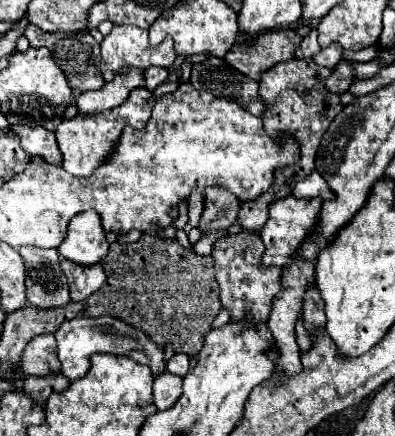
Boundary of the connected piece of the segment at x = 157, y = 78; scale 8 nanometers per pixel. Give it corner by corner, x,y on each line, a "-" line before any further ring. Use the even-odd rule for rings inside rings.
152,66
152,68
144,70
144,88
154,90
154,88
156,88
156,86
160,86
166,78
168,78
168,70
166,70
166,68

